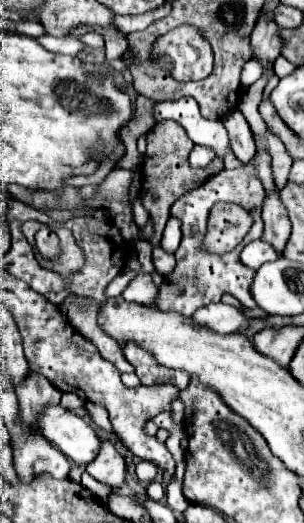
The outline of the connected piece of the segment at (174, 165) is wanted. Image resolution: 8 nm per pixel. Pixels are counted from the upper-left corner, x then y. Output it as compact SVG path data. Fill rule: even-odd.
M166 120L156 124L148 134L148 150L146 156L142 160L142 192L140 192L140 200L144 204L144 208L150 212L150 218L154 220L154 236L152 236L152 244L160 242L162 230L166 226L166 220L170 216L170 208L172 204L182 198L186 192L194 190L196 186L200 186L202 182L206 182L210 178L212 172L216 170L192 170L188 164L188 154L194 148L194 142L188 138L186 130L176 122L176 120Z

